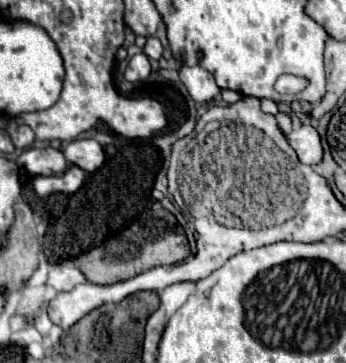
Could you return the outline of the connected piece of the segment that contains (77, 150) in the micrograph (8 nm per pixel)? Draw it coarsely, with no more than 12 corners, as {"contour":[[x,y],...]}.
{"contour":[[94,139],[66,145],[68,163],[96,171],[104,163],[102,145]]}

